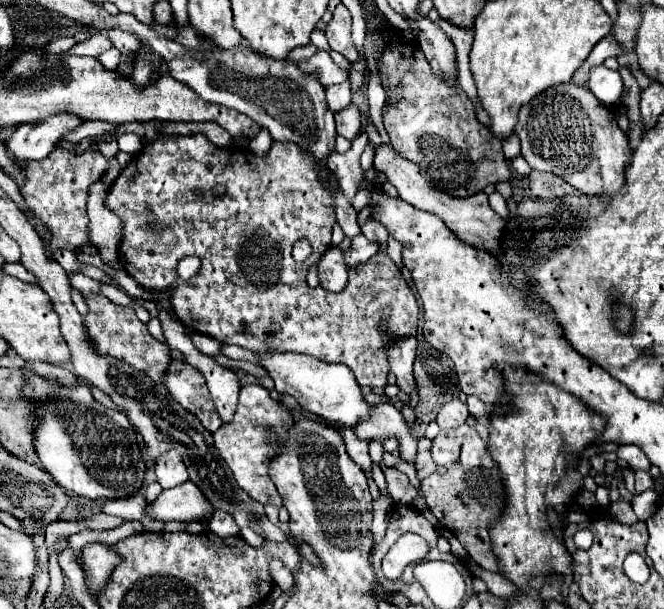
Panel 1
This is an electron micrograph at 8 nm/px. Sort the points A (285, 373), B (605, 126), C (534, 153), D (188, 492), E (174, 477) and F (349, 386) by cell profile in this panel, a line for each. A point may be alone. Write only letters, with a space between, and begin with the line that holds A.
A F
B C
D
E

